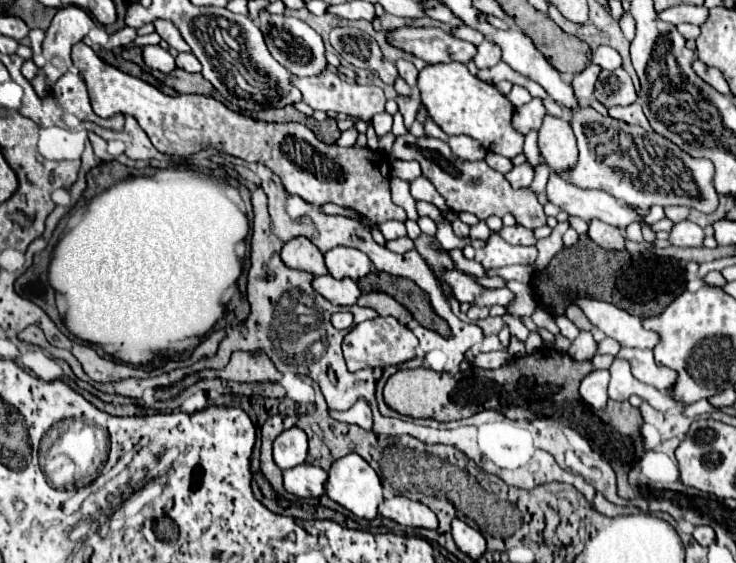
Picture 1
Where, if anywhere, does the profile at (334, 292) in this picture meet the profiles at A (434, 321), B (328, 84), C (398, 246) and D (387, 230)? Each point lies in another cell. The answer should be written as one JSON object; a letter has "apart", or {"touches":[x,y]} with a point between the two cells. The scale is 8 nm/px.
{"A":{"touches":[358,287]},"B":"apart","C":"apart","D":"apart"}

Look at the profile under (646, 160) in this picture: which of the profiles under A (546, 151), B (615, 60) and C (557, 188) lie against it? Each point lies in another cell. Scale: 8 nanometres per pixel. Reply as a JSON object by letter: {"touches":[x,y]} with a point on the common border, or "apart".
{"A":{"touches":[577,146]},"B":"apart","C":{"touches":[596,189]}}

